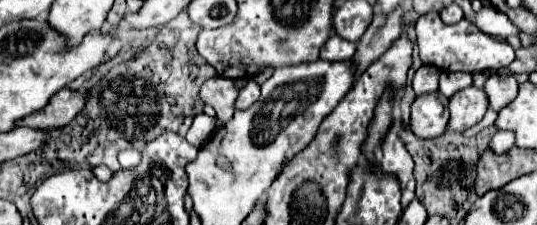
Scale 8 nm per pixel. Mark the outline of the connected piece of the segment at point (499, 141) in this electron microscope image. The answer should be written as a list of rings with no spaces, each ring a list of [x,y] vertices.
[[[498,131],[490,141],[490,149],[496,153],[506,153],[514,145],[514,139],[516,137],[512,131]]]

